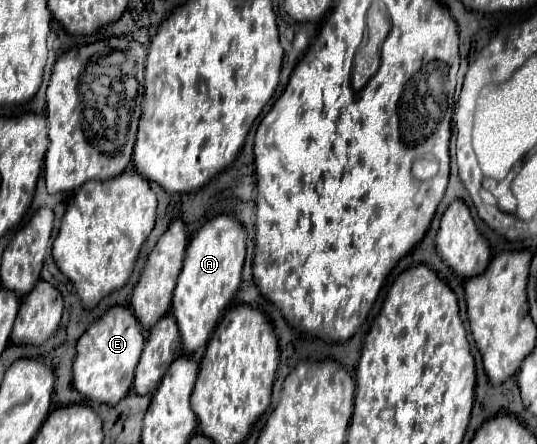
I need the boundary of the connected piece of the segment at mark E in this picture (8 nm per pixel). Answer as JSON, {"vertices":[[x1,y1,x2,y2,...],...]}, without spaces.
{"vertices":[[112,305,78,339,76,345,78,353,74,359,76,391,92,401,116,405,132,387,134,369,138,365,142,347,144,347,144,335,134,313,124,305]]}

